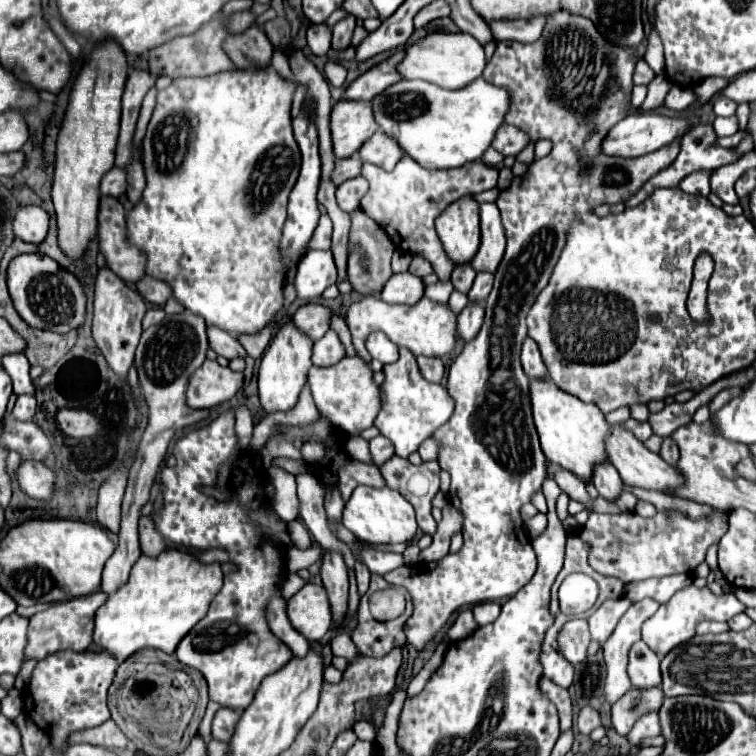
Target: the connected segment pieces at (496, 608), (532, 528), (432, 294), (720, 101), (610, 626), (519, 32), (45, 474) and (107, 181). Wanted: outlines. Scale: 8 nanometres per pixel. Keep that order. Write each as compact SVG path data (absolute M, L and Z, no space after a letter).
M480 602L472 608L474 612L474 620L478 626L484 626L488 622L492 622L498 614L500 614L500 604L498 602Z
M536 514L534 518L530 518L528 522L526 522L526 528L528 528L528 534L530 534L530 538L536 538L544 528L546 528L546 514Z
M436 282L432 286L426 286L426 298L430 298L432 302L438 302L438 304L446 304L448 298L450 298L450 292L452 292L452 284L448 282Z
M718 96L716 102L714 102L714 112L716 116L732 116L736 112L736 102L726 98L726 96Z
M618 598L618 600L604 600L602 606L588 618L590 624L590 634L598 642L606 642L608 636L614 632L618 620L622 614L632 606L628 598Z
M550 14L538 16L538 18L530 18L530 20L498 20L498 22L492 22L490 28L492 28L496 40L534 42L534 40L540 38L548 16Z
M22 460L20 466L14 472L16 486L36 498L36 500L48 500L52 496L54 486L54 474L50 468L46 468L42 462L34 464L34 460Z
M114 166L100 184L102 194L110 194L110 196L122 196L126 192L126 170Z

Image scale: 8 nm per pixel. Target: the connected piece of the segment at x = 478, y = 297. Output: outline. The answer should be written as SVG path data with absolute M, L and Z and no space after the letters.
M480 272L476 274L476 280L474 280L474 286L472 290L468 292L470 296L470 302L478 302L478 304L484 304L490 290L492 290L492 282L494 282L494 276L492 274L486 274L486 272Z

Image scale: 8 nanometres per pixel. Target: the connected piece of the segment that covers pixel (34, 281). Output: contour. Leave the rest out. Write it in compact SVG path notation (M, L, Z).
M20 254L8 266L8 290L16 312L32 326L50 332L78 330L86 312L86 296L72 272L44 254Z

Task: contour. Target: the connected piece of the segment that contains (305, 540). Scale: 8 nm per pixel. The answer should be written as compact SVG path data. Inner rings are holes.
M292 520L290 524L288 524L288 534L290 534L290 538L292 538L292 544L296 546L296 548L300 548L300 550L306 550L306 548L310 548L312 546L312 538L310 538L310 534L308 534L308 530L306 530L306 526L302 524L302 522L298 522L298 520Z

